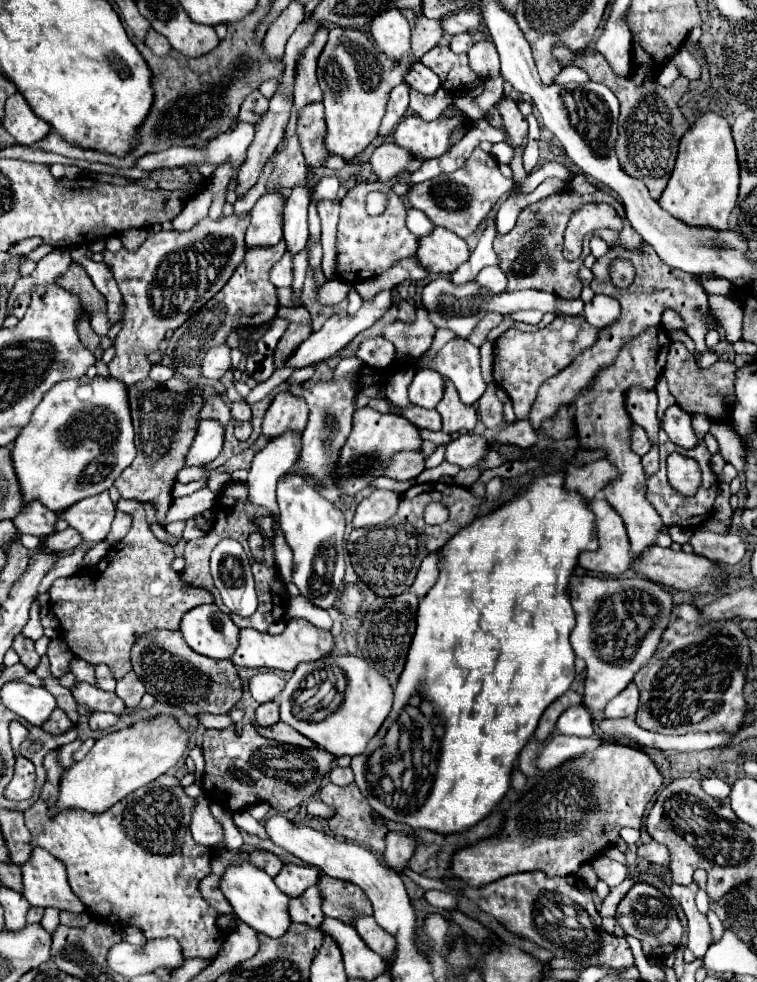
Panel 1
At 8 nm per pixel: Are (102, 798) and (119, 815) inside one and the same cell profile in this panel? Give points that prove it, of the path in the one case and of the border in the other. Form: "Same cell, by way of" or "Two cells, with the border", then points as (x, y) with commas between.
Two cells, with the border (65, 811), (77, 810), (89, 812), (89, 815), (100, 815), (111, 810), (112, 806), (120, 803), (132, 792), (143, 788), (145, 785)

